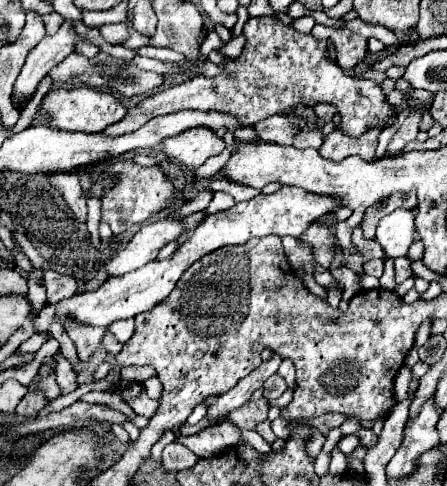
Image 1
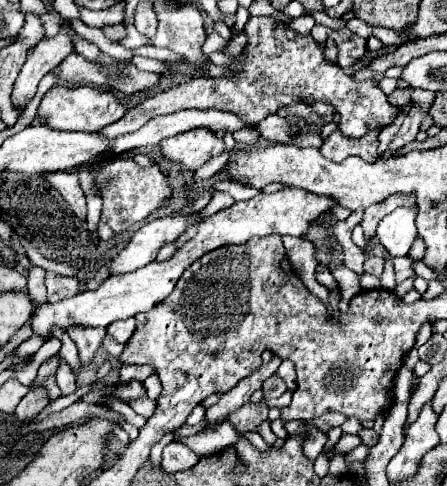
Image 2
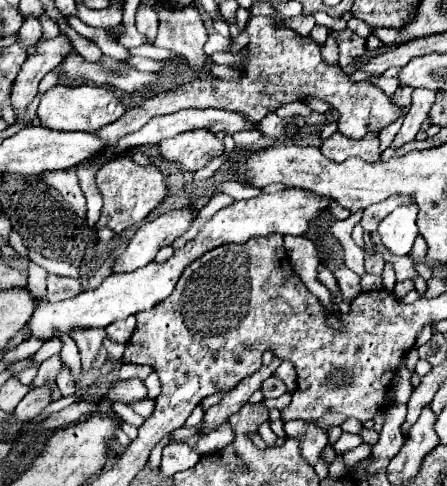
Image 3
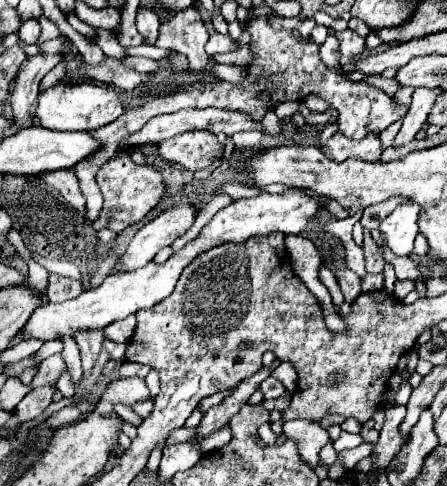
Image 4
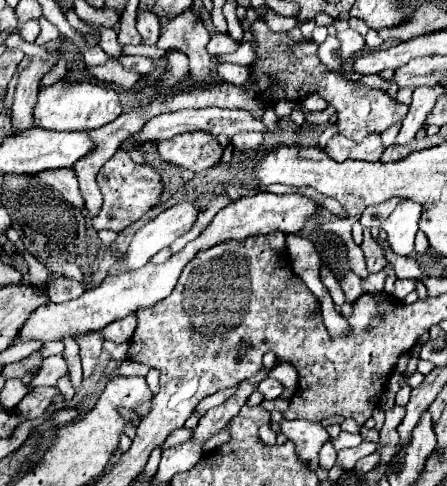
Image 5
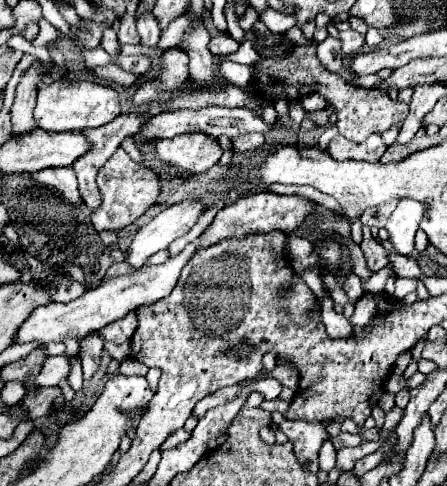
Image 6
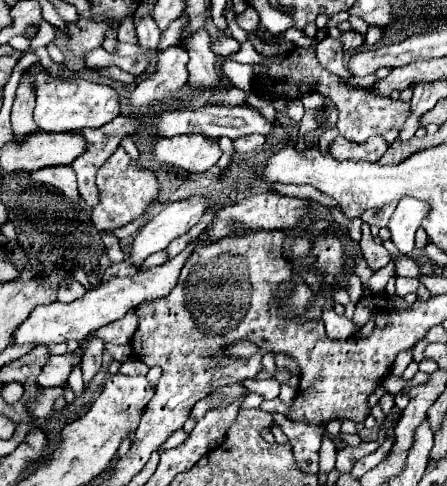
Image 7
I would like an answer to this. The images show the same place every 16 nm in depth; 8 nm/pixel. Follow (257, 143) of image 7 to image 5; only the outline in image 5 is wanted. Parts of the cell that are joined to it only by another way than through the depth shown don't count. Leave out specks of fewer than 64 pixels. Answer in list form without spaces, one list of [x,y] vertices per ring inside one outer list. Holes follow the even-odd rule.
[[[245,132],[237,134],[232,138],[234,149],[240,152],[258,149],[263,141],[263,134],[260,132]]]

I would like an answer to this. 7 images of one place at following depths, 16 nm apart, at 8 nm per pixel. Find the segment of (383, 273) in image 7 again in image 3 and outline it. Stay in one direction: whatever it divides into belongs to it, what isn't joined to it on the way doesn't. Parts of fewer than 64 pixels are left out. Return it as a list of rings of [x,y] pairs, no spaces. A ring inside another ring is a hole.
[[[366,273],[364,276],[361,277],[361,288],[363,292],[381,290],[382,288],[382,277],[375,276],[373,274]]]

